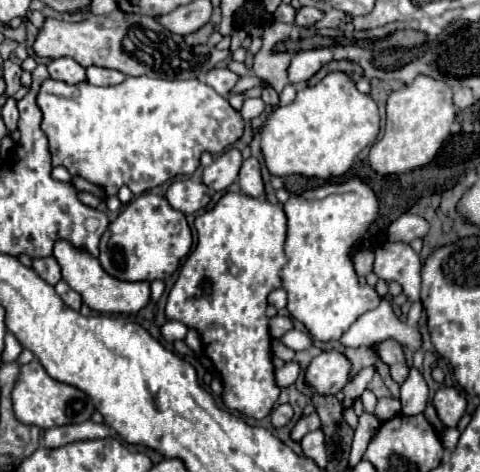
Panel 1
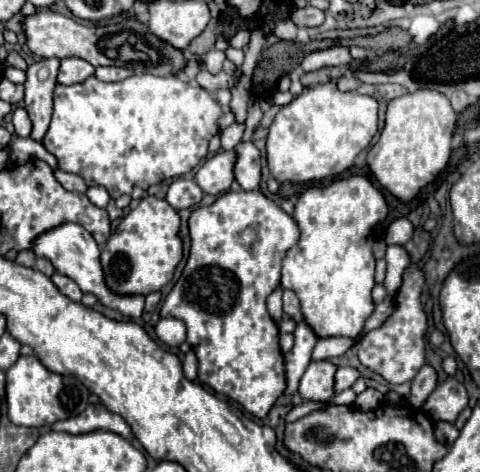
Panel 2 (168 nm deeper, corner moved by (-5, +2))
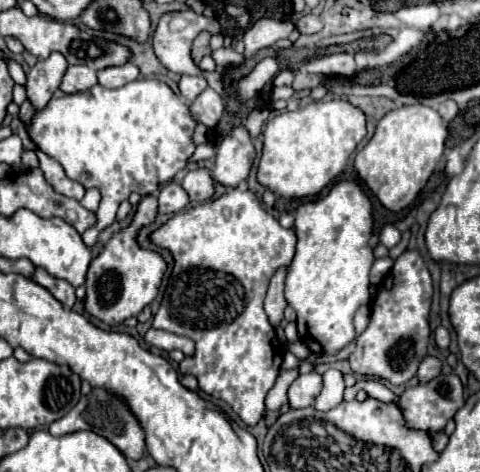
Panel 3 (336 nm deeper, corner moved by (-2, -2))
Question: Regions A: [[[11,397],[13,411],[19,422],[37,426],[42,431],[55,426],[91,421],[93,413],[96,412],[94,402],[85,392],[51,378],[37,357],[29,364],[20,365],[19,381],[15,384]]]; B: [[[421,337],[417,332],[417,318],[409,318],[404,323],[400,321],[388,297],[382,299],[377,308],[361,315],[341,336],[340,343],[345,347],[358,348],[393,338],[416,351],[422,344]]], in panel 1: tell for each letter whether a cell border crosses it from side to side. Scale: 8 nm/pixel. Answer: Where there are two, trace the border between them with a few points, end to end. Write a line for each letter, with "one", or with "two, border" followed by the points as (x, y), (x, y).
A: one
B: one

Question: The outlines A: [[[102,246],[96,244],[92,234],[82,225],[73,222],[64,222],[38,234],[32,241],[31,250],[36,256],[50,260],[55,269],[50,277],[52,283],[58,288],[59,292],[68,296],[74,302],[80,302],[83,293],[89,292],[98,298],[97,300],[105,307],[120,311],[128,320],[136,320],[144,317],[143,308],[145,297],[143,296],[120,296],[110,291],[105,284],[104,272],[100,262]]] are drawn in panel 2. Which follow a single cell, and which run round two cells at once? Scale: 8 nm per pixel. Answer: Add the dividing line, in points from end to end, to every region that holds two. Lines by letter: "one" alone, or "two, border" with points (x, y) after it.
A: two, border (55, 272), (57, 271), (70, 277), (83, 292)

